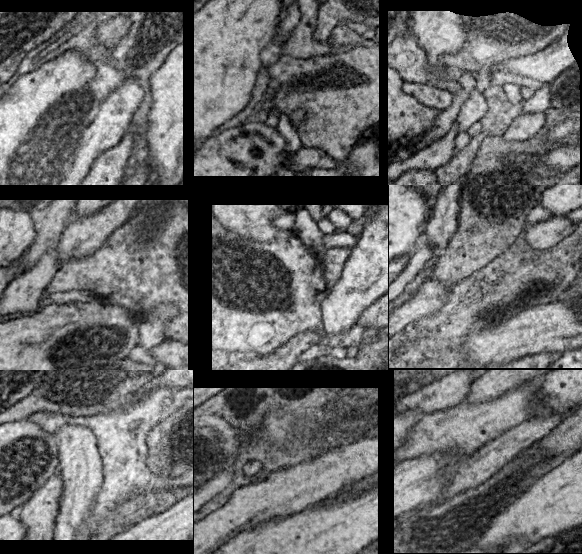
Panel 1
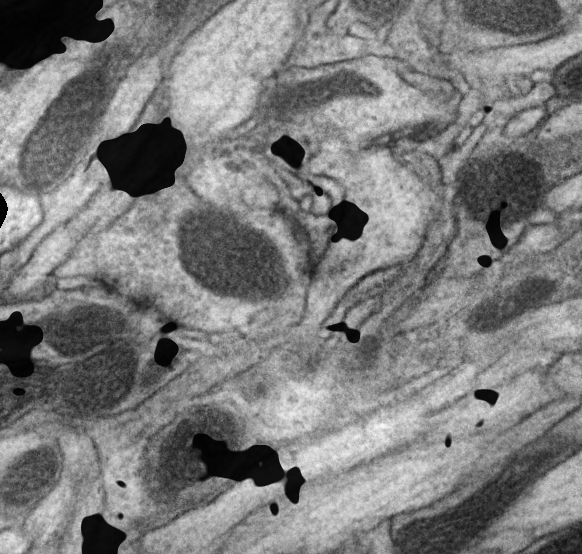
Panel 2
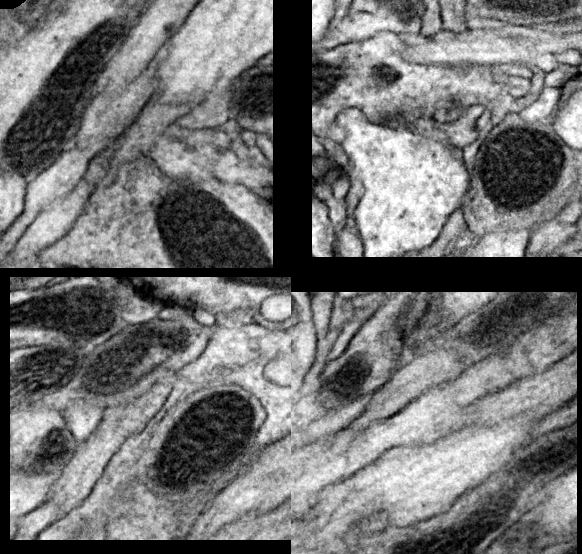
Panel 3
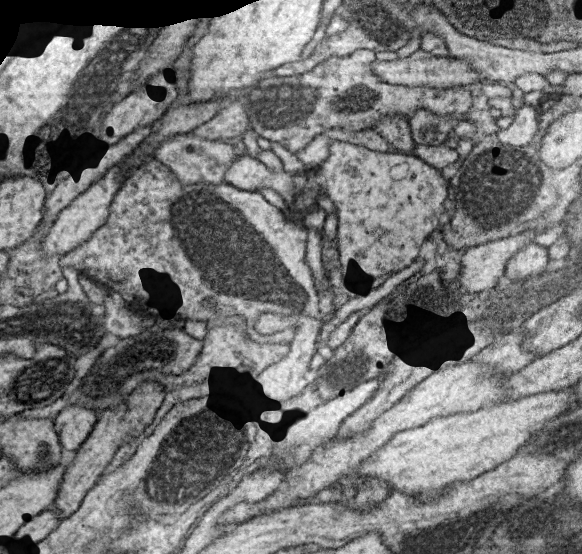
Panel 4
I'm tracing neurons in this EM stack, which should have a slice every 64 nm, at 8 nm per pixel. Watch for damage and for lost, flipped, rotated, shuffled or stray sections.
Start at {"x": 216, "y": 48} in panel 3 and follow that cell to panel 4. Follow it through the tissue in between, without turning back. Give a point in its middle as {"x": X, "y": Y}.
{"x": 271, "y": 16}

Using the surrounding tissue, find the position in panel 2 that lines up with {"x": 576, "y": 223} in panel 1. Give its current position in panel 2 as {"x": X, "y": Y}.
{"x": 575, "y": 225}

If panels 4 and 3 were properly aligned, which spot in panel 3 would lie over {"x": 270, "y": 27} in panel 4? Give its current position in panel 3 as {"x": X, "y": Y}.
{"x": 251, "y": 17}

